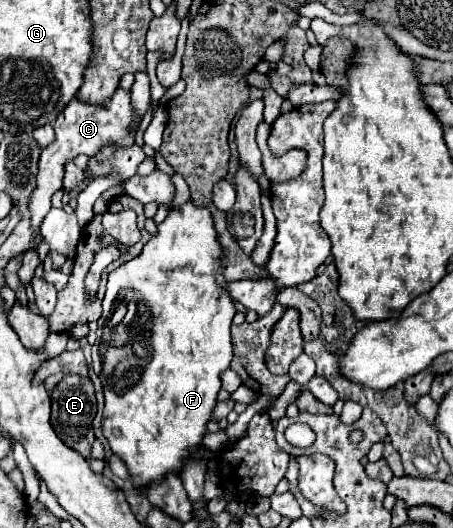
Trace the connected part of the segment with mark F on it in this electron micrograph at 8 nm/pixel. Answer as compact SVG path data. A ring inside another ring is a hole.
M187 201L181 207L171 209L167 219L157 225L159 233L151 237L151 241L143 247L143 253L137 255L135 259L123 263L115 271L109 273L107 281L107 291L103 297L103 315L99 319L99 329L97 329L97 341L93 345L93 371L99 375L103 383L103 393L105 393L105 409L103 409L103 435L109 441L111 451L127 465L127 471L131 475L133 487L139 491L145 491L151 487L151 483L163 481L165 475L175 473L181 475L185 463L189 459L201 459L205 453L203 447L203 437L207 433L207 423L213 419L213 407L217 403L217 393L221 389L221 379L219 373L225 371L231 363L233 357L233 345L231 345L231 321L235 315L235 305L233 299L227 295L225 287L219 283L221 275L221 257L223 249L219 247L217 233L213 229L213 219L207 209L197 209L191 201Z

